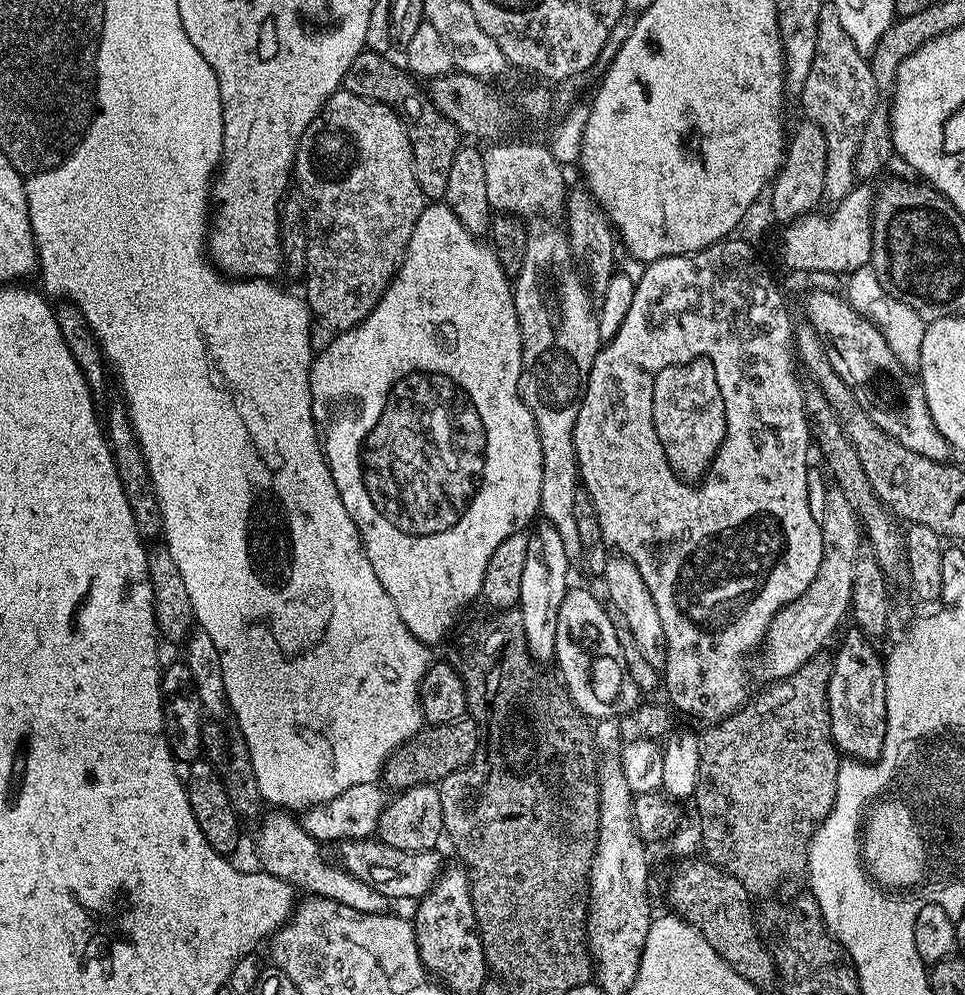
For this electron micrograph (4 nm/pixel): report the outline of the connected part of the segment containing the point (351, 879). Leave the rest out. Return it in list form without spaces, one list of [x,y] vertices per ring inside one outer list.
[[[272,810],[261,819],[256,838],[256,854],[259,867],[270,875],[282,878],[299,891],[309,895],[326,897],[359,913],[383,913],[386,898],[372,888],[368,881],[351,875],[341,865],[324,861],[321,843],[306,831],[291,813]]]

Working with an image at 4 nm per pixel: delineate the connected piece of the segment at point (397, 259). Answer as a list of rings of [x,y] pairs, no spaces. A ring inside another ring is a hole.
[[[339,91],[325,102],[320,113],[306,126],[306,130],[300,139],[300,145],[296,151],[296,163],[294,165],[294,184],[300,187],[298,193],[306,209],[306,219],[308,221],[308,255],[306,257],[306,281],[308,280],[308,293],[306,299],[312,315],[317,321],[320,320],[328,328],[333,328],[333,333],[339,334],[358,326],[378,306],[382,294],[390,286],[390,282],[396,277],[396,272],[400,269],[400,264],[408,252],[410,234],[414,234],[414,226],[426,207],[426,201],[422,190],[418,186],[418,178],[414,174],[414,158],[412,157],[412,147],[408,137],[408,125],[404,123],[399,112],[390,104],[383,104],[381,100],[367,100],[364,96],[359,96],[353,92]]]

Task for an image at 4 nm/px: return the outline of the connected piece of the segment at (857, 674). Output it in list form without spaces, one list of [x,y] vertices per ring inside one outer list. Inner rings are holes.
[[[851,630],[844,636],[836,656],[831,657],[832,673],[828,683],[828,713],[830,714],[830,730],[832,741],[836,743],[837,752],[856,762],[875,762],[886,738],[886,663],[883,655],[876,653],[871,639],[859,630]]]

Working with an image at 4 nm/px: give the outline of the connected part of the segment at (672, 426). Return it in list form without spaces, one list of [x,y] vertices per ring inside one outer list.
[[[701,358],[663,368],[658,378],[654,378],[652,417],[658,442],[676,475],[688,482],[703,477],[728,429],[722,390],[718,390],[718,374],[714,374],[711,362]]]

